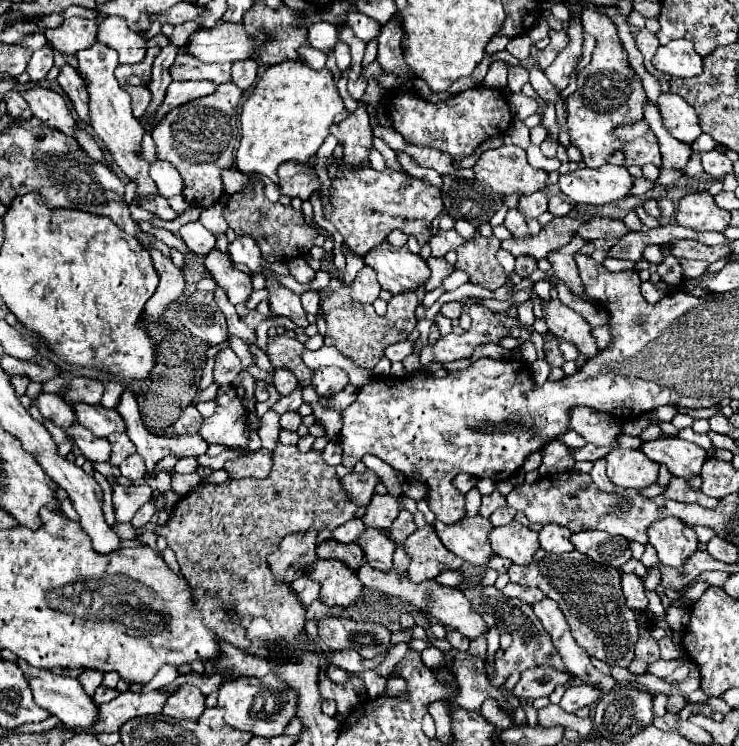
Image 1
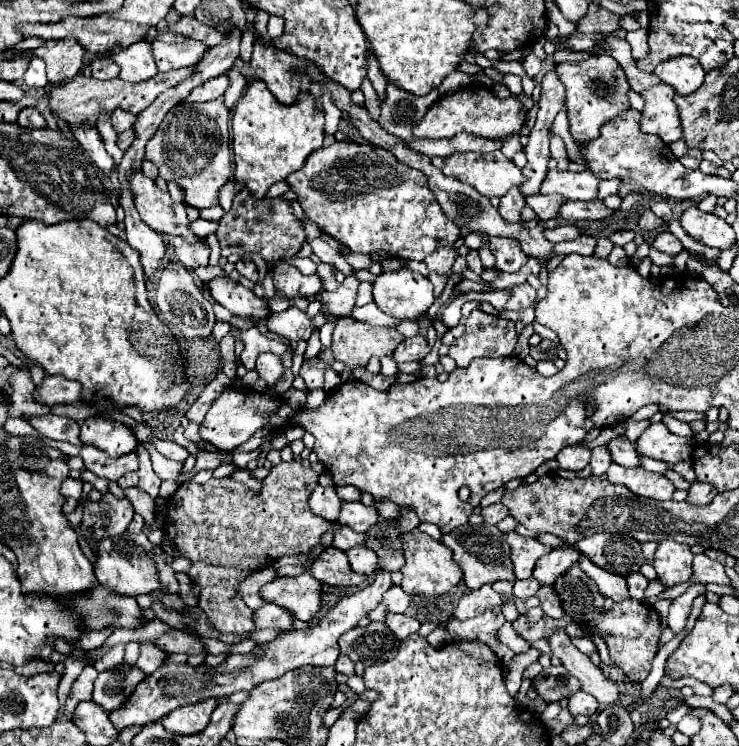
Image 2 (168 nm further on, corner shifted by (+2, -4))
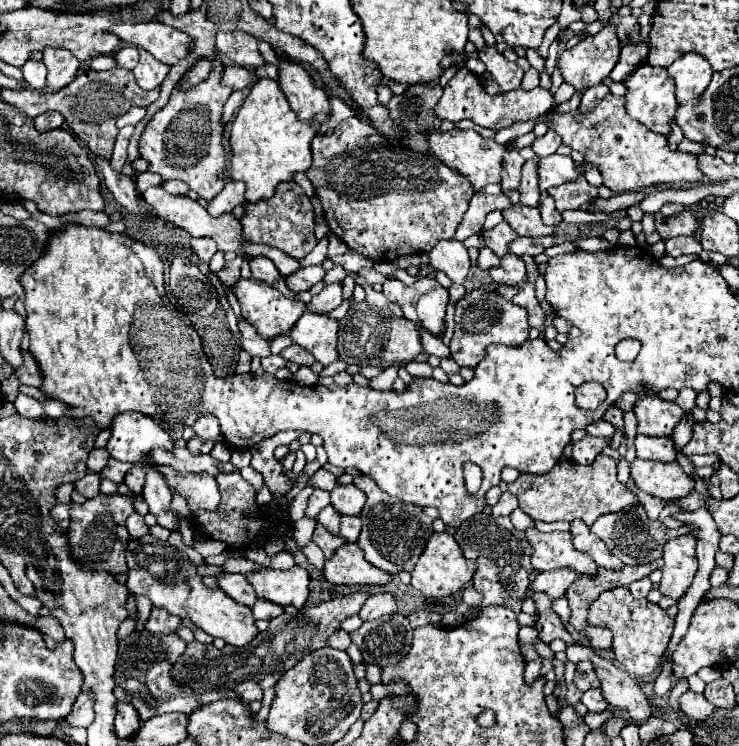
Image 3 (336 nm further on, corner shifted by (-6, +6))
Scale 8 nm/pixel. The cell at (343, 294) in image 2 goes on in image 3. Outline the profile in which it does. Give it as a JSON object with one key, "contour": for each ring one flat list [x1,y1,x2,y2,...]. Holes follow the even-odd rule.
{"contour":[[330,283,326,285,320,295,314,295,310,301,310,311,312,313,328,313,332,309,336,309,344,297,342,297,342,287,344,283]]}

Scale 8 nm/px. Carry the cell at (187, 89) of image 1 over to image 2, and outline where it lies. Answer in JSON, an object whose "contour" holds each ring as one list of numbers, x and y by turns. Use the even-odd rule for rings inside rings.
{"contour":[[220,75,220,77,216,77,216,79,210,79,210,81,202,83,200,87,196,87,196,91,192,91,186,101,188,101,188,103,212,101,212,99,216,99,216,97,222,97,224,91,228,89,228,85,230,85,228,75]]}

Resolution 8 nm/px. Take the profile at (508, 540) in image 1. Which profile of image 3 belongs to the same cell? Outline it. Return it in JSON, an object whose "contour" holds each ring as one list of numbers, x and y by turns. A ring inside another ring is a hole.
{"contour":[[530,527,526,529,526,539,532,545,532,567,538,571,564,565,574,567,576,573,596,573,596,563,588,555,572,549,570,533,540,533,536,527]]}

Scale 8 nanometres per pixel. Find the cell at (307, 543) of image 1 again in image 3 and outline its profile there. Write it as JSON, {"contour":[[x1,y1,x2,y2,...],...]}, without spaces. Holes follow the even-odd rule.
{"contour":[[224,573,218,577,220,589,224,589,224,593,228,593,234,601,252,607,256,603,256,593,252,589,252,585,248,583,248,577,242,573]]}

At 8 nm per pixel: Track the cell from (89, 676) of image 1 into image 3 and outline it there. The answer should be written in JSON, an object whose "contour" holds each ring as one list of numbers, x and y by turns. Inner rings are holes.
{"contour":[[82,691,76,697,72,713,66,717,68,725,72,725,72,727,88,727,94,721,94,703,92,701,94,701,92,691]]}

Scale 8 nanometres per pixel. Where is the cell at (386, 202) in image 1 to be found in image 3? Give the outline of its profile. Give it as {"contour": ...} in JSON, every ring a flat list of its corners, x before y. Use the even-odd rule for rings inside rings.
{"contour":[[360,117,342,121,330,137,316,135,312,141,312,153,314,159,306,171,306,177,312,181,314,191,322,201,324,219,330,231,352,251,366,255,372,261,388,263,402,255,428,253,438,245,438,241,452,239,474,195,470,181,446,167,440,159,416,153,404,147,400,141,376,133,376,129]]}

